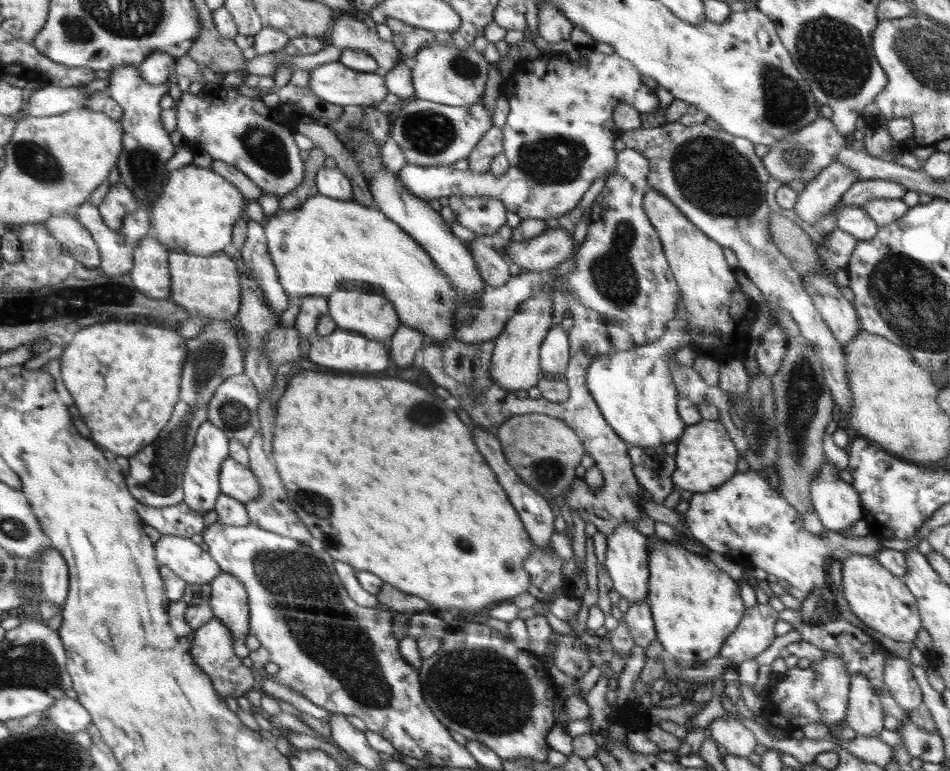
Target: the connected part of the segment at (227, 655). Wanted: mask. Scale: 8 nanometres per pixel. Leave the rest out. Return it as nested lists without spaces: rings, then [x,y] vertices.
[[[212,617],[194,631],[195,637],[190,652],[192,652],[193,660],[210,677],[210,681],[213,682],[217,693],[226,697],[232,696],[235,699],[246,697],[246,694],[254,688],[254,678],[252,678],[250,668],[242,664],[240,656],[237,655],[236,650],[233,648],[233,633],[230,632],[230,629],[225,624],[222,624],[221,620]]]

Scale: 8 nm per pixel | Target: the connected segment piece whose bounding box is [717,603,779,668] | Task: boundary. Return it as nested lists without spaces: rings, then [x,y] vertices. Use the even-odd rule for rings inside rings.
[[[770,603],[745,608],[742,620],[720,647],[718,658],[730,658],[737,668],[745,660],[762,654],[777,637],[774,633],[779,624],[777,611]]]

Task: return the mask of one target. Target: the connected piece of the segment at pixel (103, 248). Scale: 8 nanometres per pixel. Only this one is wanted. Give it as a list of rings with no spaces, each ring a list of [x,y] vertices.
[[[90,203],[82,204],[74,210],[76,220],[90,232],[92,239],[97,244],[100,250],[100,257],[102,258],[100,268],[103,271],[103,278],[112,276],[120,276],[129,274],[133,268],[134,252],[137,251],[139,242],[147,235],[150,235],[150,208],[146,208],[144,204],[140,204],[140,208],[136,208],[136,212],[128,214],[122,220],[122,228],[120,232],[114,232],[101,218],[101,214],[96,206]]]

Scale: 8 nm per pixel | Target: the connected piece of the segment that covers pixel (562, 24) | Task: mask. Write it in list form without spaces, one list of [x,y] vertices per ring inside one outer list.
[[[544,3],[538,9],[537,17],[539,36],[548,43],[557,43],[570,38],[573,29],[571,20],[550,3]]]

